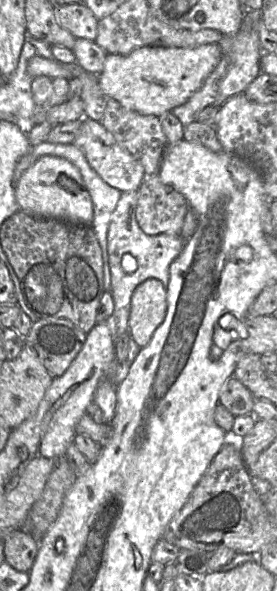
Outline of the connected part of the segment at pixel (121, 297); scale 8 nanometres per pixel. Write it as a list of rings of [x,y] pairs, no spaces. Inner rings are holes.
[[[138,191],[123,192],[112,213],[108,229],[108,255],[111,271],[111,294],[114,300],[116,336],[128,333],[131,298],[136,287],[149,278],[160,280],[165,287],[169,282],[169,266],[181,253],[186,239],[181,236],[158,234],[147,235],[139,227],[135,209]]]

